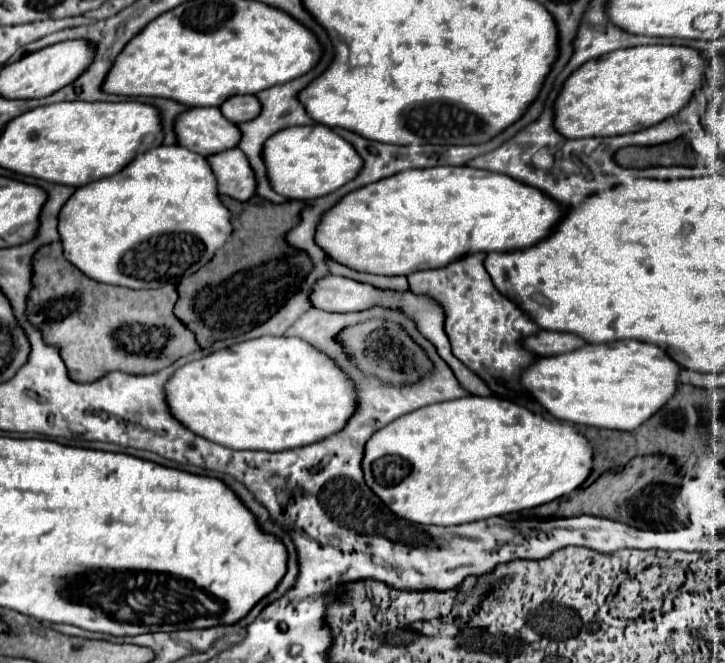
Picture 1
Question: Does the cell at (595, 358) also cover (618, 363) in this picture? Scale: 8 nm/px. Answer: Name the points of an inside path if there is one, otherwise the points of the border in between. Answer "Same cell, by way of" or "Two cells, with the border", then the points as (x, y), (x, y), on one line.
Same cell, by way of (605, 360)

